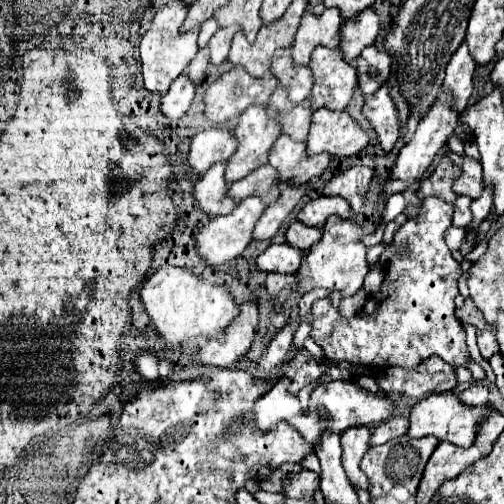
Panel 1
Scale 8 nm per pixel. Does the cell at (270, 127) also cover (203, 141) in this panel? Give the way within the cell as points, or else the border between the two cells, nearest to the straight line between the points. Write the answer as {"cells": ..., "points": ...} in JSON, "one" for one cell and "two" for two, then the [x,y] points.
{"cells":"two","points":[[226,162],[232,157],[232,154],[236,151],[237,146],[236,137],[233,137],[230,127]]}

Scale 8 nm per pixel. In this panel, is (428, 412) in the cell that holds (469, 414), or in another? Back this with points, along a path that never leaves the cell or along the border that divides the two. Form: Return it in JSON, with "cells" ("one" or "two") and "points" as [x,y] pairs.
{"cells":"one","points":[[446,409]]}

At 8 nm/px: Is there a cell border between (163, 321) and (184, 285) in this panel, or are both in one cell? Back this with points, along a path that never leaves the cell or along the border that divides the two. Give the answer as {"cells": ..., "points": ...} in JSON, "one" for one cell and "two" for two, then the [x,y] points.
{"cells":"one","points":[[171,303]]}

